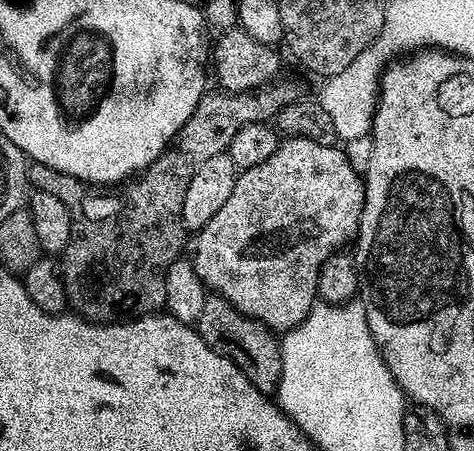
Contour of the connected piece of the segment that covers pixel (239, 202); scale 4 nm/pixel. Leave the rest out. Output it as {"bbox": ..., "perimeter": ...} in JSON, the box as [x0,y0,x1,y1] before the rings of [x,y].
{"bbox":[194,138,364,333],"perimeter":[[[285,138],[277,146],[276,152],[262,165],[254,165],[250,169],[240,171],[237,174],[236,184],[233,191],[230,192],[230,198],[222,205],[222,209],[218,209],[218,213],[214,213],[214,217],[195,236],[196,255],[194,254],[194,262],[198,277],[204,282],[205,288],[209,292],[221,295],[223,299],[230,301],[230,305],[234,305],[234,309],[246,313],[250,318],[256,319],[260,323],[265,323],[274,333],[293,331],[311,313],[312,308],[318,302],[316,286],[324,262],[331,255],[335,255],[341,249],[347,248],[344,247],[347,243],[349,246],[355,240],[356,234],[360,231],[360,218],[362,217],[363,208],[364,180],[358,167],[356,171],[355,165],[348,160],[346,152],[339,151],[336,145],[315,143],[312,139]]]}

